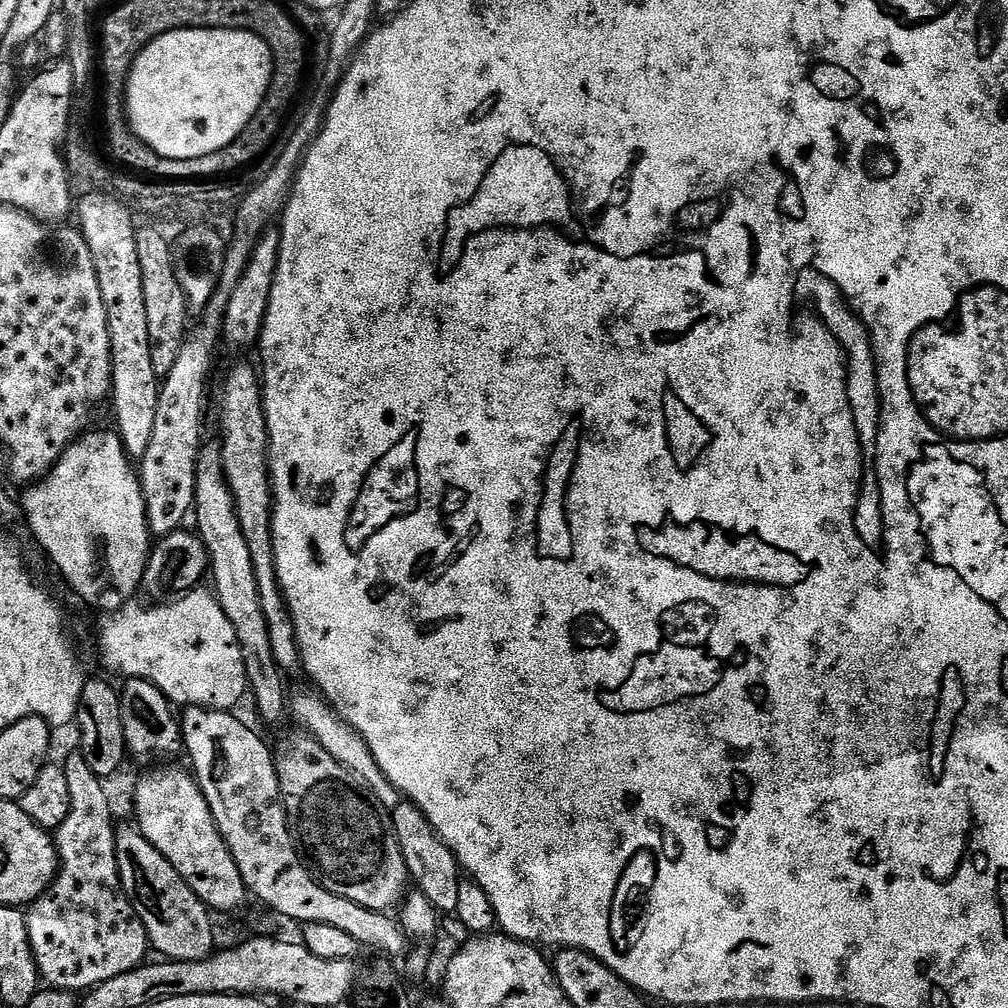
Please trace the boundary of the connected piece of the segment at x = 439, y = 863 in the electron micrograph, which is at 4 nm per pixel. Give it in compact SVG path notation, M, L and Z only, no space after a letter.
M403 802L391 809L392 829L400 843L404 861L408 867L411 883L432 903L437 913L455 913L458 906L458 886L462 879L462 869L456 862L456 855L440 841L432 828L432 823L424 817L424 812L411 802Z

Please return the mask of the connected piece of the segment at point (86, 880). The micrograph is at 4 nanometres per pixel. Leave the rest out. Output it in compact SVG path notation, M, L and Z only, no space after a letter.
M76 750L68 761L63 761L62 767L66 774L66 786L70 786L70 810L66 814L66 822L62 822L62 826L54 832L58 871L48 889L32 901L26 915L32 953L41 981L49 989L64 989L80 994L110 978L118 978L118 974L139 968L145 963L147 956L144 955L150 952L150 941L137 905L120 884L120 871L116 865L118 828L112 825L112 804L104 789L105 781L96 776L90 766L86 766L86 758L80 750Z

